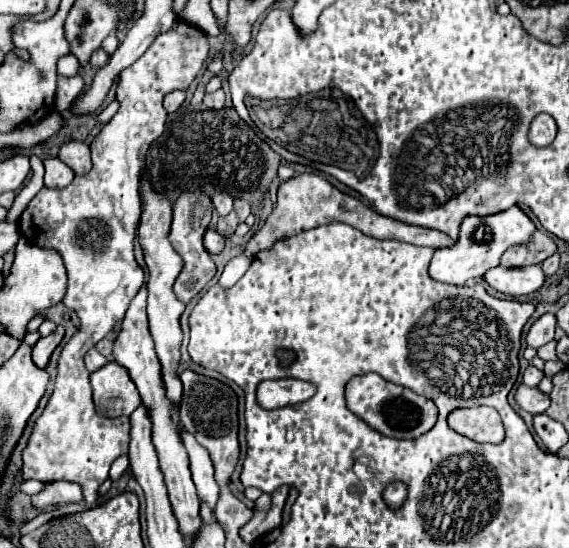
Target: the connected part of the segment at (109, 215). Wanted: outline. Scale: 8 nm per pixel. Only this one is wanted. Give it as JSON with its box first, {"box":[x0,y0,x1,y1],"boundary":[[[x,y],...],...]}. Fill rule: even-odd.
{"box":[19,20,209,506],"boundary":[[[175,20],[175,26],[169,32],[163,32],[155,38],[155,42],[147,48],[147,52],[129,68],[121,70],[119,82],[117,82],[117,102],[119,110],[117,114],[101,128],[97,138],[91,142],[91,156],[93,156],[93,168],[85,176],[75,176],[75,180],[65,188],[47,188],[43,186],[41,192],[29,202],[25,212],[19,220],[21,234],[39,244],[55,248],[65,262],[69,286],[63,296],[63,304],[67,308],[73,308],[81,320],[81,326],[77,334],[63,346],[63,352],[59,356],[57,364],[57,378],[53,394],[43,410],[43,414],[35,420],[29,442],[21,454],[23,458],[23,478],[39,480],[39,482],[53,482],[53,480],[71,480],[79,482],[85,492],[85,502],[91,506],[97,500],[99,486],[107,480],[109,468],[115,458],[127,454],[129,448],[129,418],[103,418],[97,416],[93,398],[91,398],[91,386],[89,386],[89,370],[83,364],[85,352],[93,348],[117,322],[123,320],[129,302],[135,298],[139,288],[145,284],[145,274],[141,266],[135,262],[133,254],[133,240],[135,240],[135,228],[139,224],[141,216],[141,174],[145,168],[145,154],[151,146],[151,142],[161,136],[167,112],[161,104],[163,96],[177,90],[187,88],[193,78],[199,74],[203,60],[207,58],[209,44],[207,34],[201,32],[197,26],[187,24],[185,20]]]}

